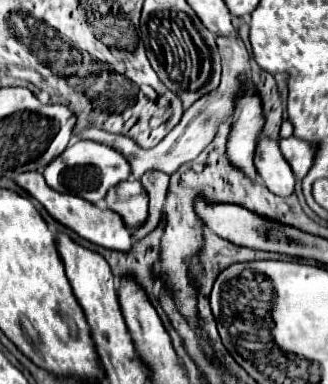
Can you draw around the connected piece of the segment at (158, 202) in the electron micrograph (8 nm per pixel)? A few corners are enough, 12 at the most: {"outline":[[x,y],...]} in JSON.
{"outline":[[146,171],[140,181],[150,195],[150,215],[164,207],[170,175]]}

